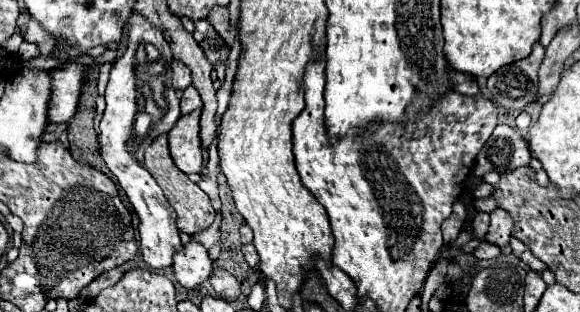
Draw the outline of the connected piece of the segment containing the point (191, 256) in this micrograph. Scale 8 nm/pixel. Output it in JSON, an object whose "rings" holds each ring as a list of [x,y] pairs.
{"rings":[[[188,241],[182,249],[174,255],[174,273],[182,287],[194,289],[202,285],[212,273],[212,259],[208,249],[200,241]]]}

